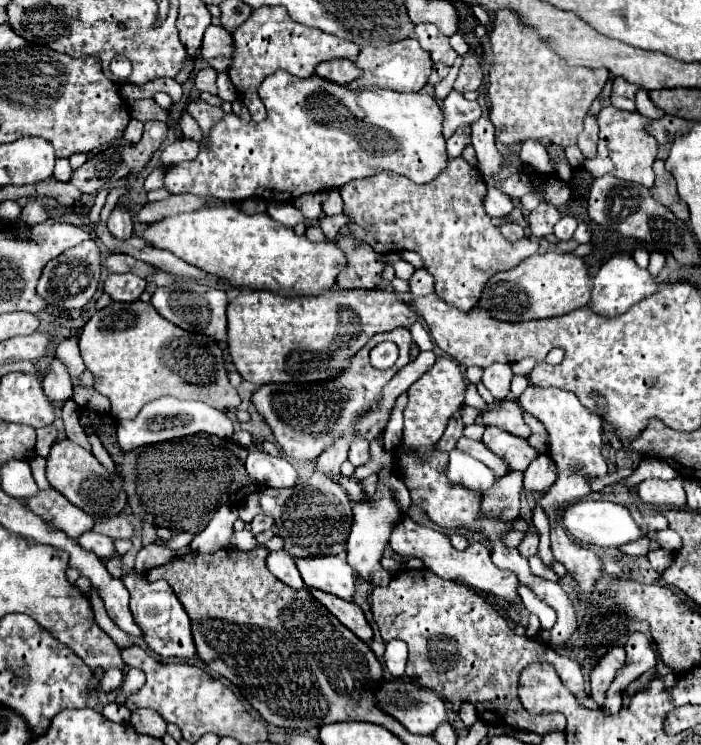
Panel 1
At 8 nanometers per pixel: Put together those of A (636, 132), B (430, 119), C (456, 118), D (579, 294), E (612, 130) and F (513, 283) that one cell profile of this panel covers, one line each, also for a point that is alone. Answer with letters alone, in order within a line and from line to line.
A E
B
C
D F

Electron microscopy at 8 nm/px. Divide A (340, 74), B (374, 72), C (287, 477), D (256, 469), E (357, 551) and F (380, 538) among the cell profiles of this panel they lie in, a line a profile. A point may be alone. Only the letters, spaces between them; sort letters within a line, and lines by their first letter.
A
B
C D
E F

